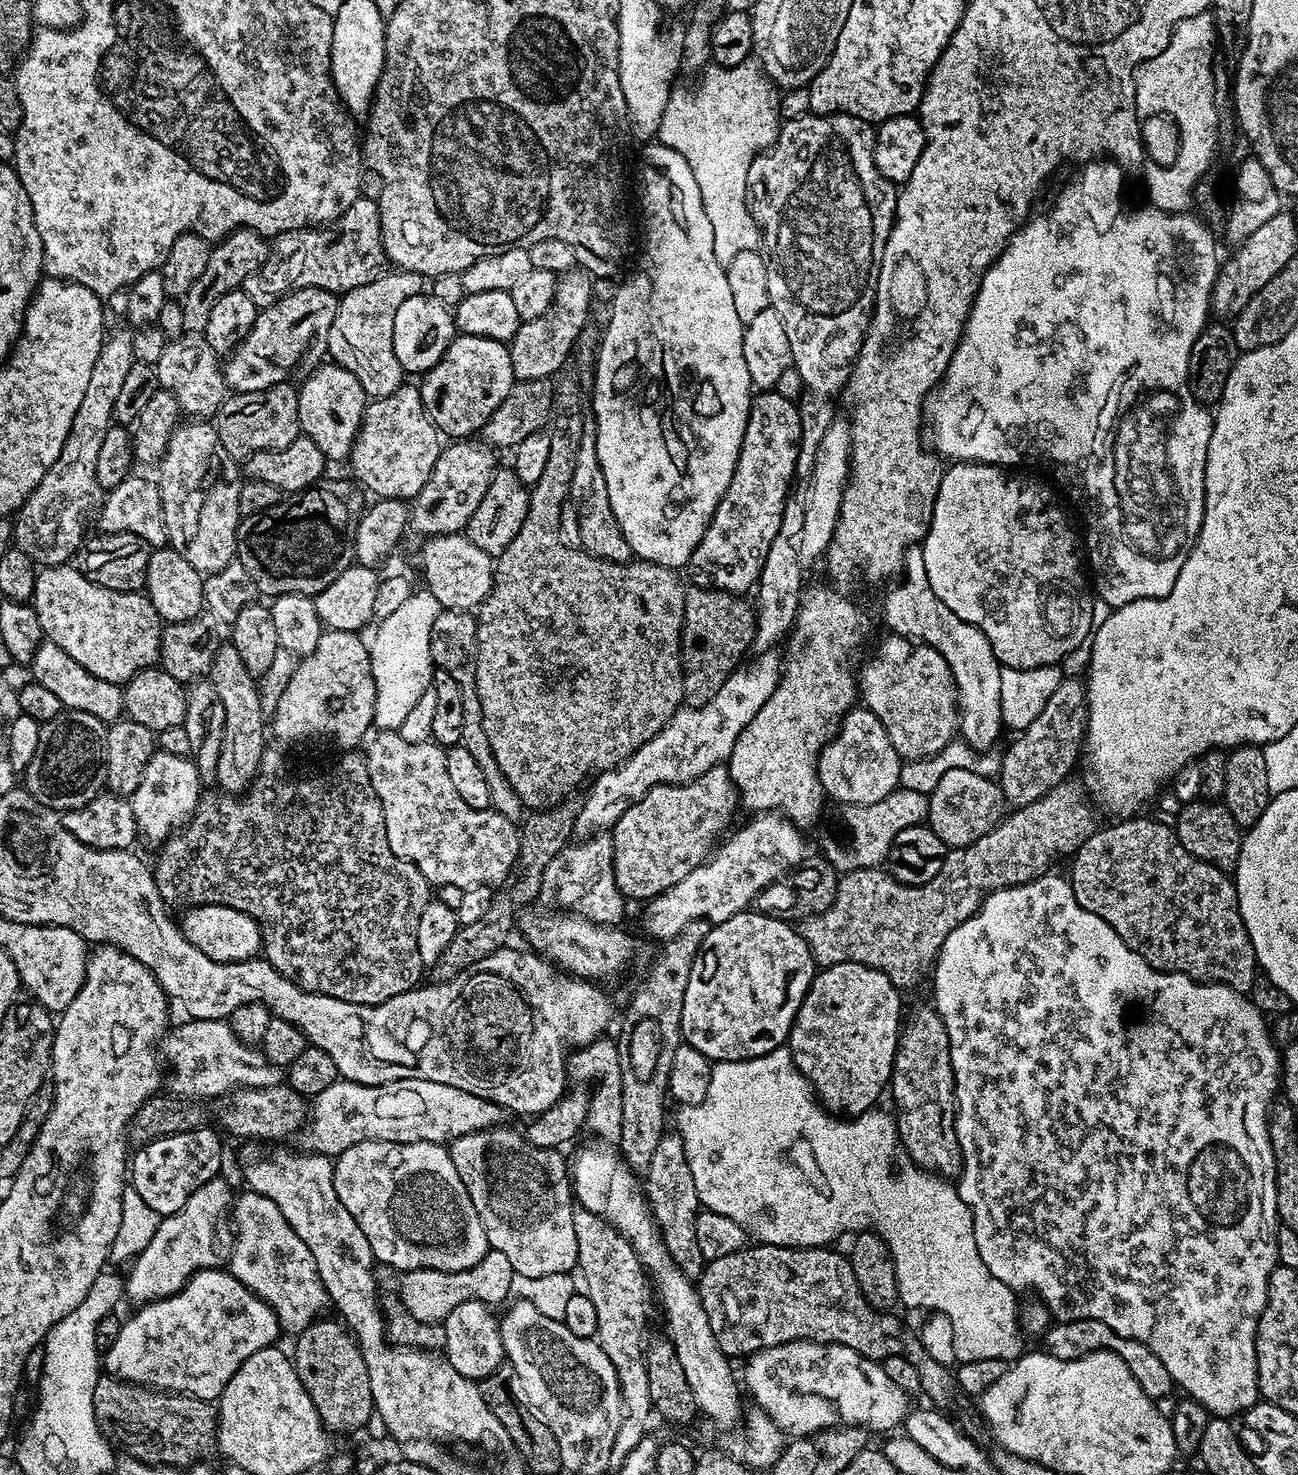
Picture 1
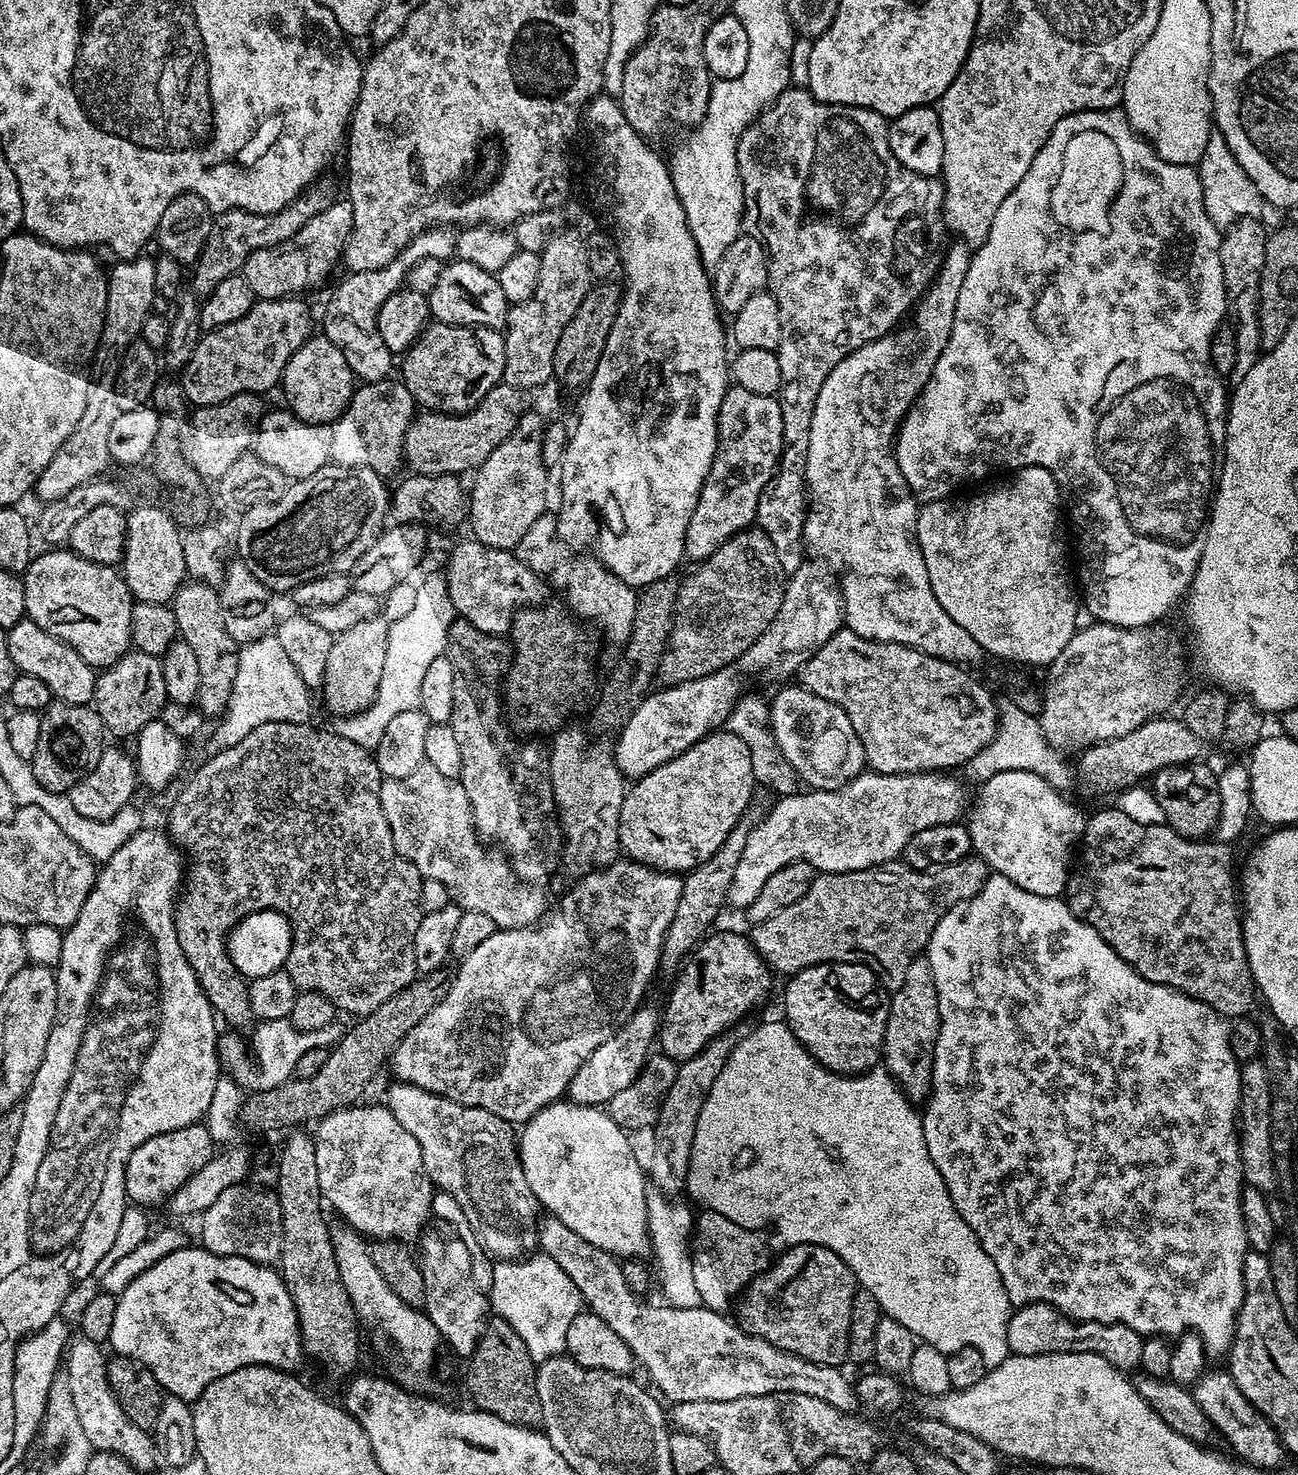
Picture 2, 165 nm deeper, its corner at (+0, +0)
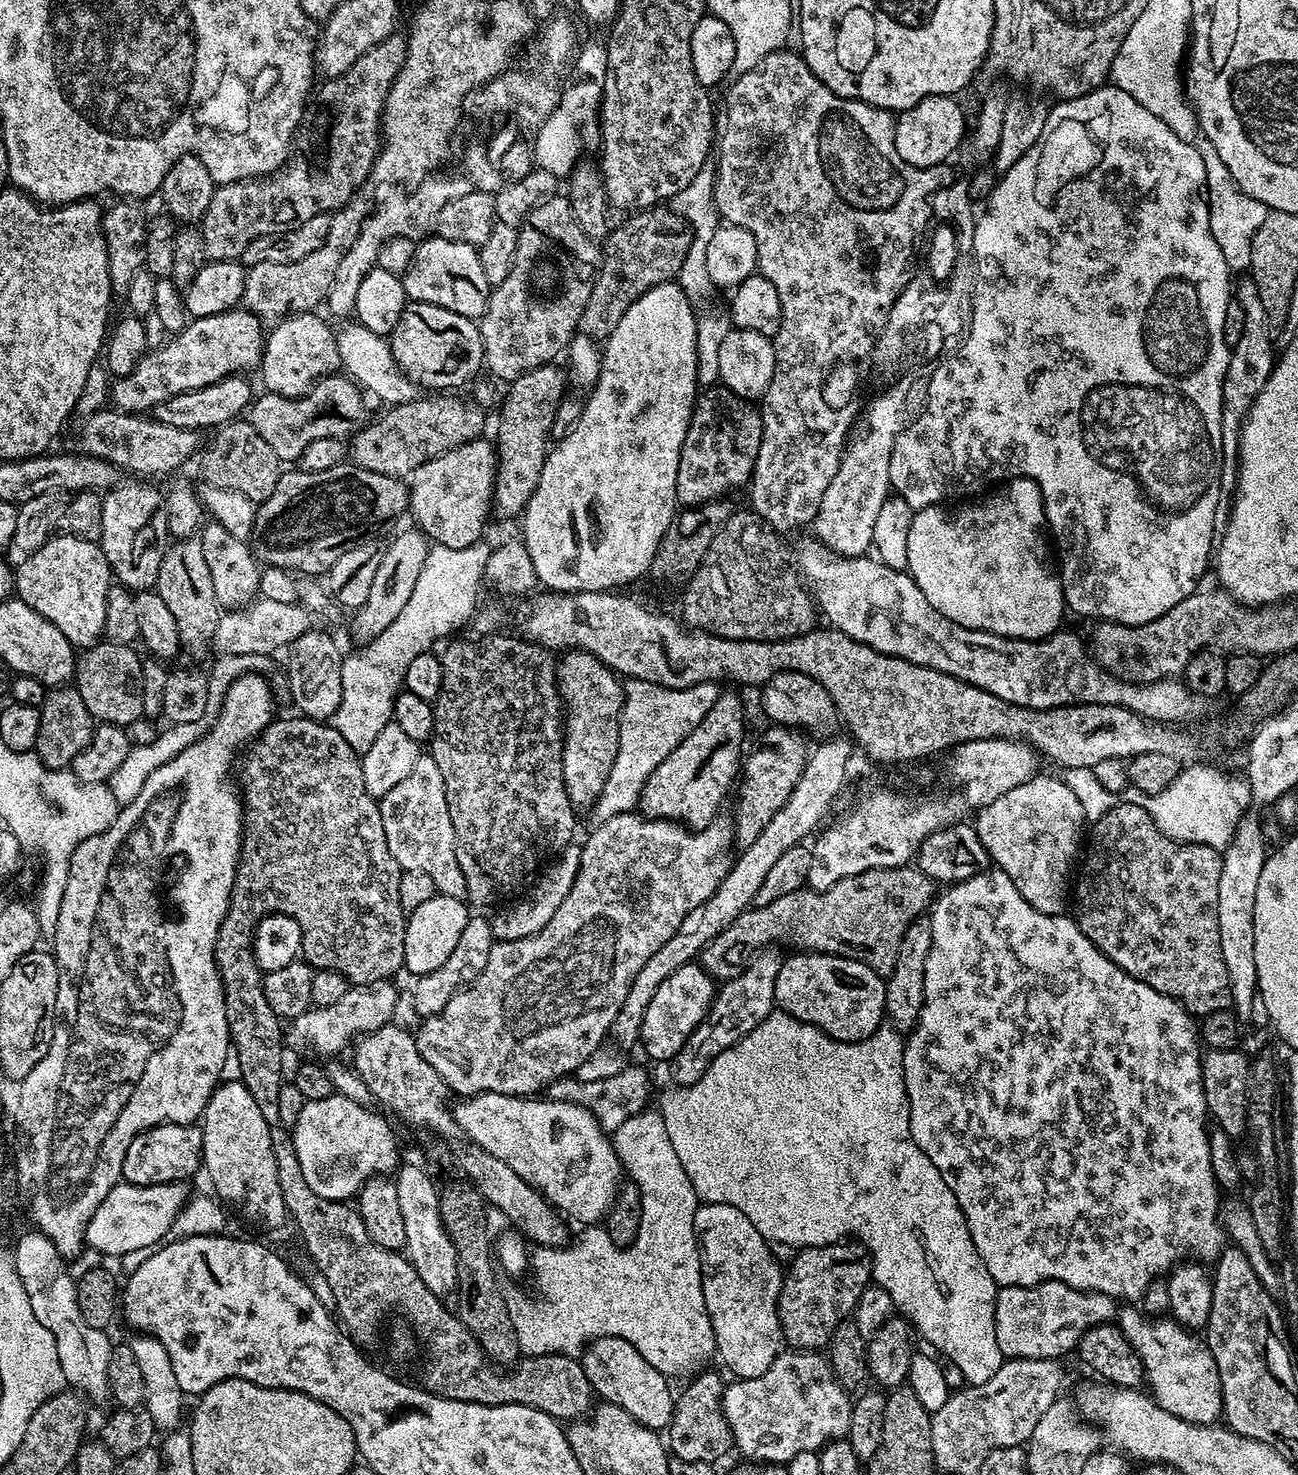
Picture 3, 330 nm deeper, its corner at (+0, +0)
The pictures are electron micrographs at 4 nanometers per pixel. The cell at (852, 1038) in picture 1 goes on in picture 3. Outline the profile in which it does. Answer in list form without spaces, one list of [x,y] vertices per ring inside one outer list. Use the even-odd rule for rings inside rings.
[[[797,951],[781,963],[778,970],[778,982],[774,982],[774,998],[779,1011],[788,1012],[815,1028],[821,1028],[830,1038],[842,1042],[858,1042],[870,1038],[885,1023],[886,980],[870,966],[860,960],[851,960],[845,956],[830,956],[827,952]]]

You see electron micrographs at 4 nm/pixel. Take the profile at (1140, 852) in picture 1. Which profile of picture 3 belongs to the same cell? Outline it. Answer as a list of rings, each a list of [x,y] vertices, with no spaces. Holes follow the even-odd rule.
[[[1113,803],[1091,825],[1090,831],[1086,836],[1086,847],[1082,852],[1082,863],[1078,868],[1078,875],[1074,880],[1074,896],[1076,892],[1076,912],[1074,919],[1080,925],[1081,930],[1091,938],[1099,941],[1100,932],[1104,935],[1107,945],[1106,951],[1124,971],[1129,972],[1131,976],[1137,976],[1142,982],[1146,982],[1154,990],[1166,994],[1170,998],[1179,1000],[1190,1012],[1197,1017],[1206,1018],[1211,1012],[1223,1012],[1232,1003],[1231,990],[1228,985],[1228,976],[1226,963],[1222,956],[1222,941],[1219,937],[1219,920],[1218,920],[1218,882],[1222,875],[1223,858],[1221,849],[1211,848],[1202,844],[1186,844],[1172,837],[1160,829],[1156,822],[1155,815],[1148,812],[1140,804],[1119,804]]]

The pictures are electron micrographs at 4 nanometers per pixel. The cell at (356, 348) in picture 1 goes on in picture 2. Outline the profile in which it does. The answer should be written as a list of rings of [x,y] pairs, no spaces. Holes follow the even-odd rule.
[[[422,231],[386,266],[345,275],[345,280],[337,286],[336,293],[329,298],[328,305],[324,308],[322,332],[330,342],[334,342],[334,346],[338,346],[338,350],[342,350],[342,358],[346,358],[346,366],[350,366],[357,381],[387,380],[391,373],[388,371],[392,368],[394,354],[388,349],[386,342],[382,342],[382,334],[378,334],[378,310],[382,310],[382,302],[386,302],[390,294],[405,287],[408,271],[414,266],[414,262],[422,262],[422,258],[438,258],[444,262],[455,250],[455,235],[428,236]]]

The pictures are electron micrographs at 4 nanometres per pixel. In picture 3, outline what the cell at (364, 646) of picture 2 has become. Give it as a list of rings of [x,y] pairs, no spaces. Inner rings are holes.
[[[409,526],[405,532],[400,532],[392,541],[389,542],[388,548],[383,549],[378,566],[378,574],[374,574],[374,586],[370,586],[370,598],[361,608],[355,609],[352,620],[352,632],[361,642],[377,640],[402,614],[402,606],[410,599],[410,593],[414,591],[414,582],[418,582],[418,574],[422,574],[422,566],[428,557],[430,541],[419,528]]]

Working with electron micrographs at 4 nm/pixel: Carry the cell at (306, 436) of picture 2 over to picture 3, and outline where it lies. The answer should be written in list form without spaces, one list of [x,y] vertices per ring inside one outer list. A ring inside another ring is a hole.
[[[347,375],[323,376],[302,396],[280,396],[276,392],[265,391],[248,404],[246,418],[262,434],[270,450],[278,454],[282,462],[299,461],[304,451],[319,440],[340,438],[344,427],[351,420],[358,420],[364,414],[365,393]]]

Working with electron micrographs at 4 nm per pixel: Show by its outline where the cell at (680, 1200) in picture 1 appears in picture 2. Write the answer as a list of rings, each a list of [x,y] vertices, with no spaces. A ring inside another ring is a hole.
[[[729,1030],[713,1038],[701,1052],[683,1061],[676,1069],[674,1086],[670,1086],[670,1094],[660,1107],[660,1117],[654,1125],[656,1141],[652,1144],[652,1168],[650,1164],[650,1180],[660,1192],[680,1194],[685,1191],[688,1182],[688,1167],[694,1146],[694,1130],[698,1126],[698,1114],[702,1114],[702,1106],[714,1086],[718,1082],[718,1074],[722,1074],[722,1066],[730,1058],[737,1044],[742,1039],[741,1033]]]

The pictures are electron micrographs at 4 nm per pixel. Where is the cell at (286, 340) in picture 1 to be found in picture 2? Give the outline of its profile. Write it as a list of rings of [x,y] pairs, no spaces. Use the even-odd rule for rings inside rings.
[[[303,299],[262,300],[253,303],[250,311],[242,318],[238,318],[238,322],[230,322],[221,328],[205,331],[178,380],[184,390],[185,401],[196,408],[208,408],[211,404],[223,404],[225,400],[243,392],[264,394],[267,388],[272,388],[275,384],[277,387],[283,381],[290,358],[294,358],[296,351],[314,332],[312,316],[300,300]]]

